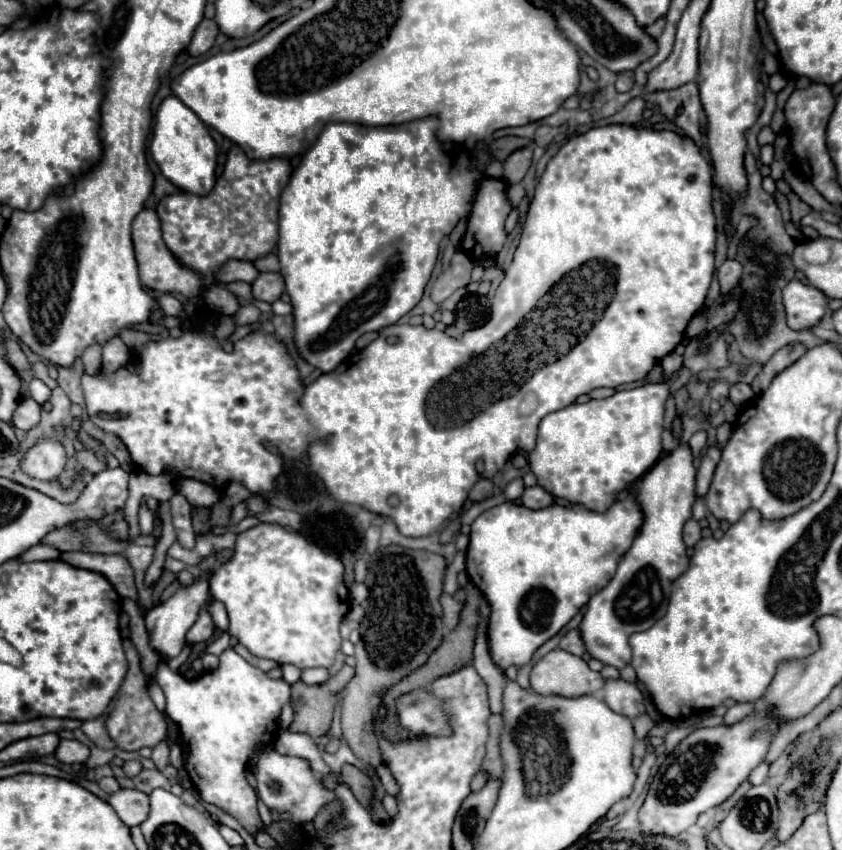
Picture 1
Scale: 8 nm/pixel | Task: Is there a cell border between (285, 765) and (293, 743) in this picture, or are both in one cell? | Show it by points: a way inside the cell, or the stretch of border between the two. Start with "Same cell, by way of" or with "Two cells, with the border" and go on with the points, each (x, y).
Two cells, with the border (273, 748), (279, 754), (308, 760), (312, 771), (317, 772), (320, 776)

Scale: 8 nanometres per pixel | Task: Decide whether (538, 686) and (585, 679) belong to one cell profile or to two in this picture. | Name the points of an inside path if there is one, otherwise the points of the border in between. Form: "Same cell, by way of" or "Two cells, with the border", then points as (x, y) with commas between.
Same cell, by way of (562, 681)

